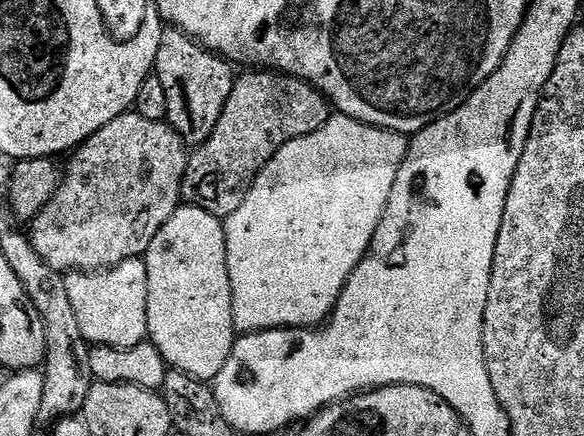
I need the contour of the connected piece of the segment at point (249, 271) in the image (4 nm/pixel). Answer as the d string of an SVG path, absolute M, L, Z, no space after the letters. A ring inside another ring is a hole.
M334 114L327 124L320 126L320 130L288 142L270 159L268 166L264 166L264 170L256 178L252 190L248 190L248 198L240 202L240 210L236 210L236 214L227 216L224 220L228 278L232 282L232 318L235 329L239 333L267 332L273 328L317 328L329 320L330 313L338 304L348 278L356 270L360 261L366 257L366 251L369 250L372 238L380 226L382 215L388 206L388 198L392 194L392 186L396 182L396 174L406 161L407 147L407 137L401 132L389 132L386 128L377 128L371 124L353 120L351 116Z

